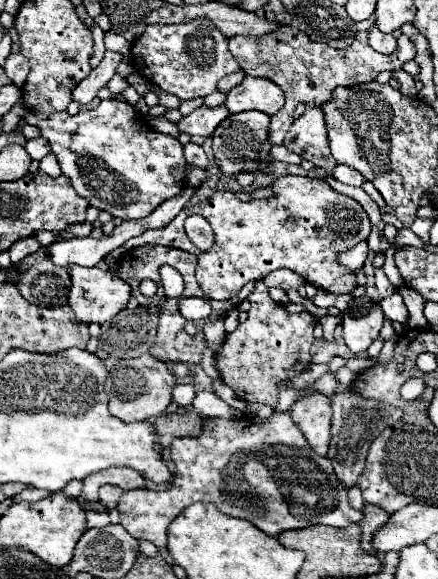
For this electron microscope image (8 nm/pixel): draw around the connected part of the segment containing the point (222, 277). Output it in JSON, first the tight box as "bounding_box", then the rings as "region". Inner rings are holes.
{"bounding_box":[124,176,370,300],"region":[[[280,176],[272,184],[276,196],[274,198],[264,198],[264,200],[252,200],[252,202],[240,202],[240,198],[232,192],[214,192],[212,198],[206,198],[190,208],[184,208],[168,226],[158,228],[158,230],[146,230],[144,234],[128,240],[124,244],[126,250],[138,248],[144,244],[162,244],[162,246],[172,246],[172,248],[182,248],[192,252],[198,258],[196,264],[196,280],[210,300],[230,300],[234,298],[244,284],[248,282],[258,282],[262,280],[268,272],[278,270],[278,268],[288,268],[296,274],[300,274],[308,284],[316,288],[324,288],[326,292],[332,294],[350,294],[356,288],[356,276],[352,270],[344,268],[338,264],[338,254],[344,250],[350,250],[358,242],[366,240],[370,234],[370,220],[364,208],[344,196],[334,192],[324,180],[308,178],[308,176]],[[192,214],[200,214],[208,220],[214,232],[214,244],[210,250],[202,252],[196,250],[196,246],[186,238],[184,232],[184,220]]]}

